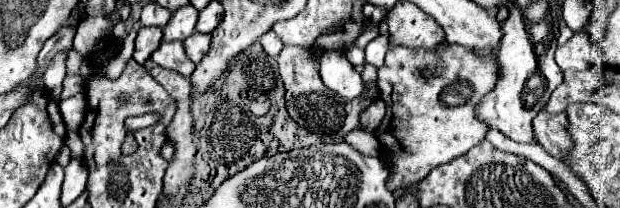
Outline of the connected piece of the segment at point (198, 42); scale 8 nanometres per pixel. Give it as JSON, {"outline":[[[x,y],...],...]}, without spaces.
{"outline":[[[194,32],[192,36],[188,36],[184,40],[184,50],[186,50],[186,56],[198,64],[206,52],[210,50],[210,34],[200,34],[200,32]]]}

